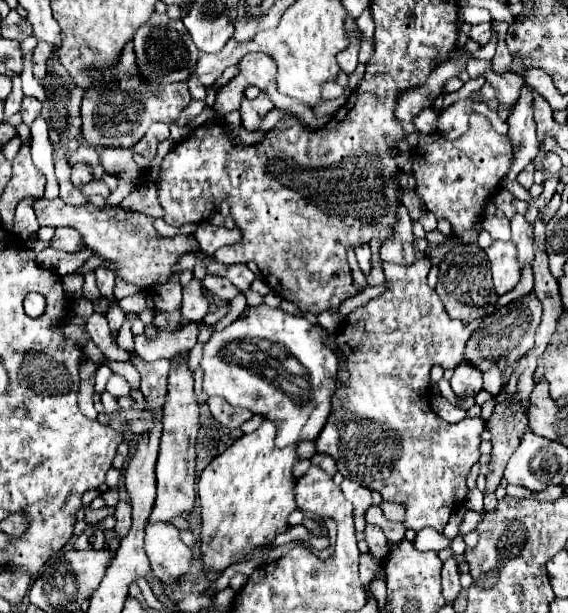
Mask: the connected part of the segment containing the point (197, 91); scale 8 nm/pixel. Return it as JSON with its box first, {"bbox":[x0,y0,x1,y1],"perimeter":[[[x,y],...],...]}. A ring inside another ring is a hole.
{"bbox":[187,74,207,100],"perimeter":[[[192,74],[191,78],[187,80],[187,83],[193,99],[205,100],[207,95],[207,89],[201,84],[198,84],[198,80],[194,76],[194,74]]]}

